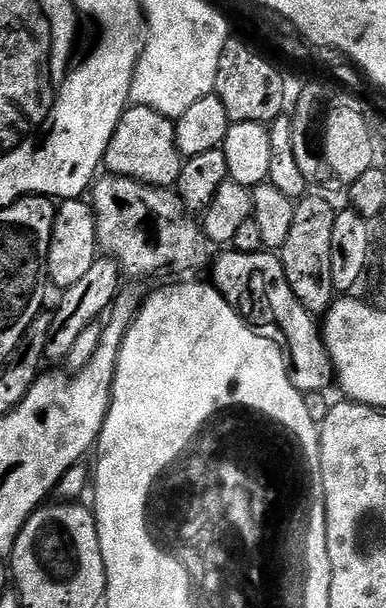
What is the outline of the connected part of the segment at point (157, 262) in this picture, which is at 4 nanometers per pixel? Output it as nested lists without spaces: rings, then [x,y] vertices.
[[[105,174],[92,185],[91,203],[97,223],[98,249],[110,256],[126,277],[145,280],[148,276],[161,276],[164,272],[197,274],[200,268],[208,269],[215,259],[215,246],[205,237],[204,227],[198,221],[197,224],[193,221],[196,219],[173,188],[156,188],[131,178]]]

